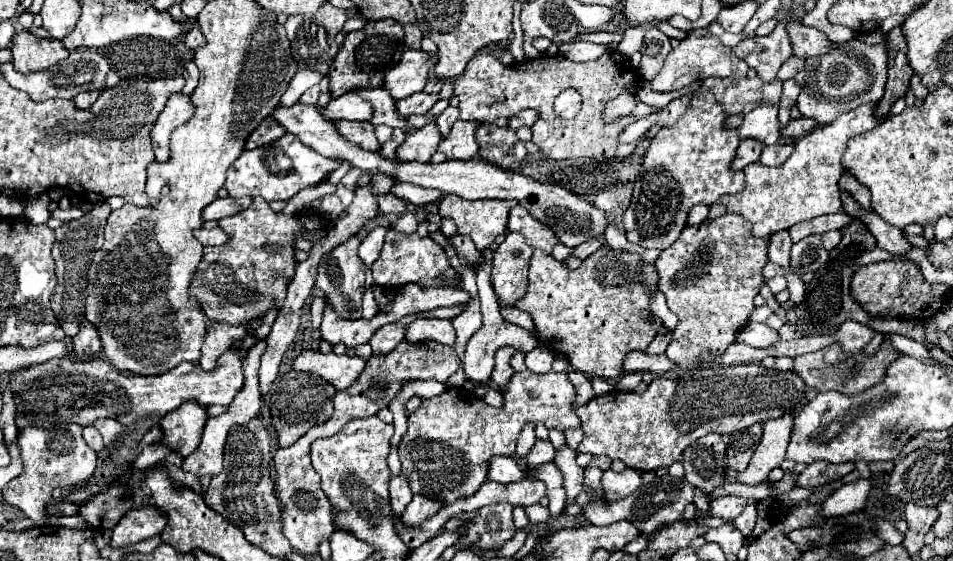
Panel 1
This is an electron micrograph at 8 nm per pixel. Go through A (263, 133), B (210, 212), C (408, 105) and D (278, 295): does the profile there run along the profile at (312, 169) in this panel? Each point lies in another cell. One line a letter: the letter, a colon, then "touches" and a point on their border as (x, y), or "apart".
A: touches (266, 144)
B: touches (241, 197)
C: apart
D: touches (262, 197)

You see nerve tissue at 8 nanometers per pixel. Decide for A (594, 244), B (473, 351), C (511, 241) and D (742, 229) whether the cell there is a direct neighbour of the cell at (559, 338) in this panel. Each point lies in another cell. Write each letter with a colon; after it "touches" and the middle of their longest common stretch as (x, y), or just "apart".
A: touches (594, 252)
B: touches (536, 339)
C: touches (527, 277)
D: touches (657, 274)

